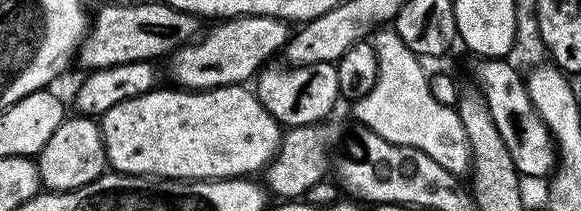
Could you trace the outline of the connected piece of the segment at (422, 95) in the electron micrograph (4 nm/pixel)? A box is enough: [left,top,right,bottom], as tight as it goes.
[353,27,472,177]

